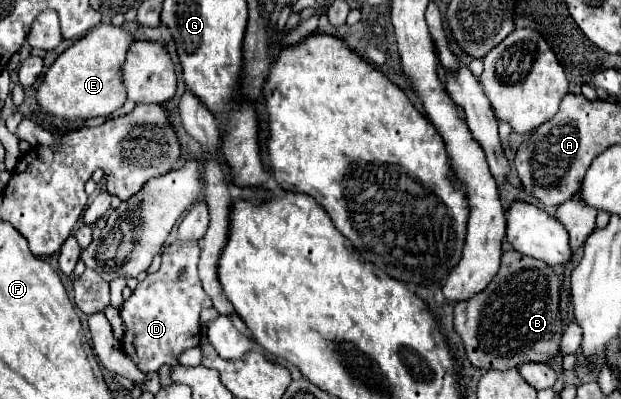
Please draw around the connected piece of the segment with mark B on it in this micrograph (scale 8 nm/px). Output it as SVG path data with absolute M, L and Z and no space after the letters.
M518 251L504 253L500 271L490 283L490 287L470 297L468 301L454 305L454 329L464 343L468 361L482 371L488 371L488 369L506 371L522 363L546 363L558 357L560 341L564 335L562 317L560 317L560 293L562 293L562 279L554 271L554 267L534 257L522 255Z

